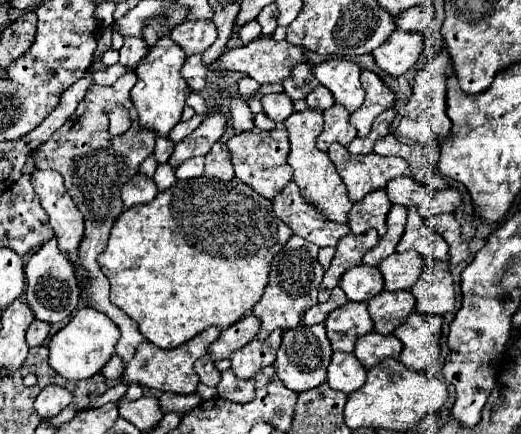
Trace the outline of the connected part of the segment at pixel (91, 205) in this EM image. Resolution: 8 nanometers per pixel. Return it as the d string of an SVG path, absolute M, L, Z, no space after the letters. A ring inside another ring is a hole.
M127 71L111 87L91 85L87 89L83 101L77 105L75 113L71 115L73 125L69 127L69 131L67 131L67 123L65 123L51 135L49 141L41 143L37 149L31 151L31 157L33 157L37 169L55 169L63 175L67 193L71 195L77 209L85 217L85 235L79 243L79 253L77 253L79 267L87 275L83 279L83 285L85 285L83 295L85 295L85 301L89 307L93 307L101 313L107 313L117 323L117 327L121 331L121 339L115 347L115 353L121 357L123 367L127 367L127 363L133 359L137 345L143 343L143 335L141 335L137 323L131 317L123 315L123 311L109 301L109 279L99 269L97 257L109 243L113 223L123 213L123 205L119 199L121 187L137 173L139 163L143 163L151 155L153 145L155 145L155 139L151 139L151 135L147 135L147 131L139 131L139 127L135 127L137 115L135 115L135 109L131 107L131 99L129 99L129 91L133 89L135 83L137 83L137 79L135 79L133 71ZM115 107L125 107L131 115L131 127L125 133L121 133L119 137L111 137L109 121L107 121L107 115ZM97 149L109 149L109 151L97 151Z

